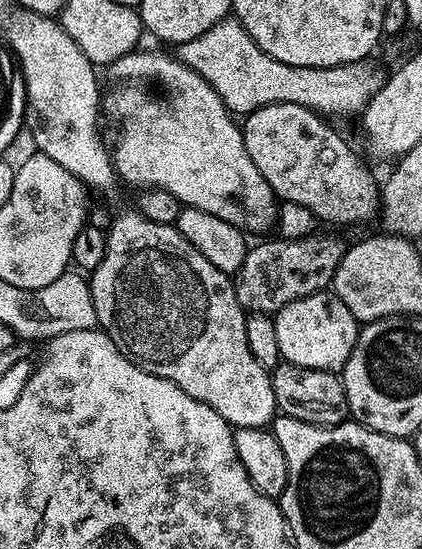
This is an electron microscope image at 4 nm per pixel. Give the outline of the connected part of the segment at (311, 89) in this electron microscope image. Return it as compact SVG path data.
M235 19L214 23L210 31L185 41L179 46L178 56L194 72L202 75L210 87L214 87L233 115L247 115L274 103L298 103L329 118L348 117L351 113L363 114L374 92L371 79L360 70L359 64L315 69L282 63L266 55Z

